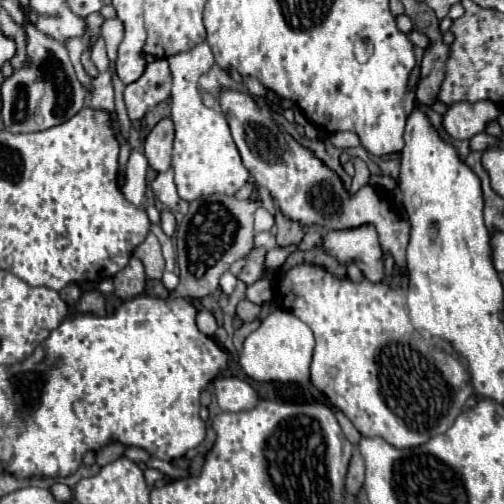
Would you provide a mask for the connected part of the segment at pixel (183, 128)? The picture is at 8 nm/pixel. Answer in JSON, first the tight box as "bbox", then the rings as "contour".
{"bbox":[168,42,250,202],"contour":[[[200,42],[188,52],[180,52],[168,58],[172,70],[172,120],[174,120],[174,182],[182,200],[192,202],[208,194],[236,194],[250,178],[250,172],[242,164],[240,152],[230,136],[228,122],[220,110],[202,104],[198,78],[214,64],[212,50],[206,42]]]}

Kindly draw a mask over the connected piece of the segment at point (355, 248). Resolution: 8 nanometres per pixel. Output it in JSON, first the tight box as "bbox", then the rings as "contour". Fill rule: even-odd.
{"bbox":[322,224,384,282],"contour":[[[372,224],[326,232],[322,238],[322,248],[342,264],[350,264],[350,260],[354,260],[370,282],[380,282],[384,278],[382,248],[378,242],[378,232]]]}

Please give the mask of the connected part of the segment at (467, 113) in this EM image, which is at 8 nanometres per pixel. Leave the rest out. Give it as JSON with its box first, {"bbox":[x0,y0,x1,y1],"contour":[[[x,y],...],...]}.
{"bbox":[444,100,500,140],"contour":[[[492,100],[480,102],[454,102],[444,114],[444,128],[456,140],[470,140],[478,132],[484,132],[486,124],[496,120],[500,114]]]}

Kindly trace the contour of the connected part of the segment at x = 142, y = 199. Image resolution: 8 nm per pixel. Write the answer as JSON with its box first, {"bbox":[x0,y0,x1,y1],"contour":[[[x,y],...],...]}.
{"bbox":[120,148,148,208],"contour":[[[132,148],[130,150],[130,158],[126,164],[126,182],[120,186],[122,196],[132,202],[134,206],[146,208],[146,170],[148,170],[148,160],[146,156]]]}

